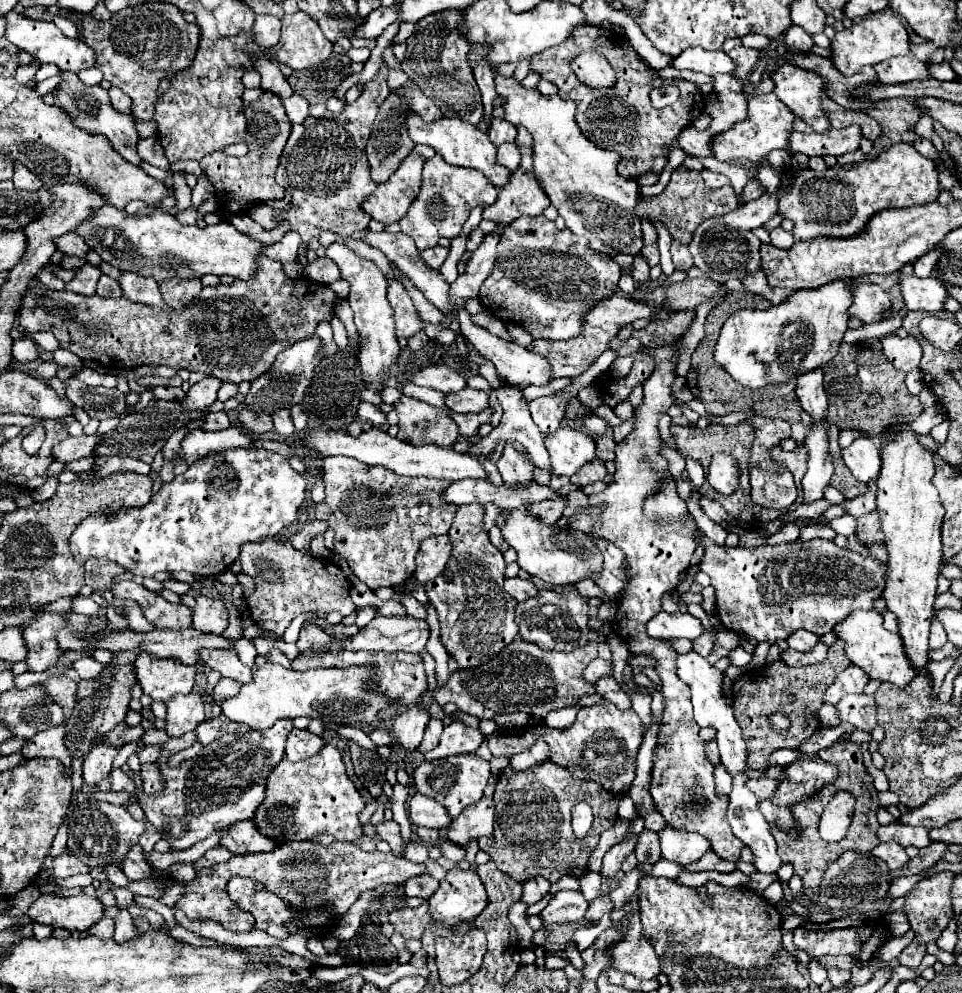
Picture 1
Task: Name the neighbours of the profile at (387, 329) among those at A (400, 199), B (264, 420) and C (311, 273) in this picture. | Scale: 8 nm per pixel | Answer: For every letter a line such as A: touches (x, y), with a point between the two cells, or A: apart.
A: apart
B: apart
C: touches (335, 264)

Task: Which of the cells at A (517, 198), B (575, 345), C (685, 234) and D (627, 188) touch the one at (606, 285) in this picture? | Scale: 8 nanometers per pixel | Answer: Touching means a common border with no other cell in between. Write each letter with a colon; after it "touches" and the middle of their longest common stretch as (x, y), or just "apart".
A: touches (522, 216)
B: touches (582, 326)
C: apart
D: touches (588, 242)

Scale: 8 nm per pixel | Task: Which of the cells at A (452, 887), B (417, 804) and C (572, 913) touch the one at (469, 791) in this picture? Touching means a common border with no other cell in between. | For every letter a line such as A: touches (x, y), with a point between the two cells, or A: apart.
A: apart
B: touches (436, 801)
C: apart

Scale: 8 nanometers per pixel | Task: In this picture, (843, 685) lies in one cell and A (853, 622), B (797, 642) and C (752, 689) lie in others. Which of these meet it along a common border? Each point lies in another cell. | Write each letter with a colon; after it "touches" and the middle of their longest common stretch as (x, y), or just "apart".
A: touches (862, 669)
B: apart
C: touches (832, 682)

